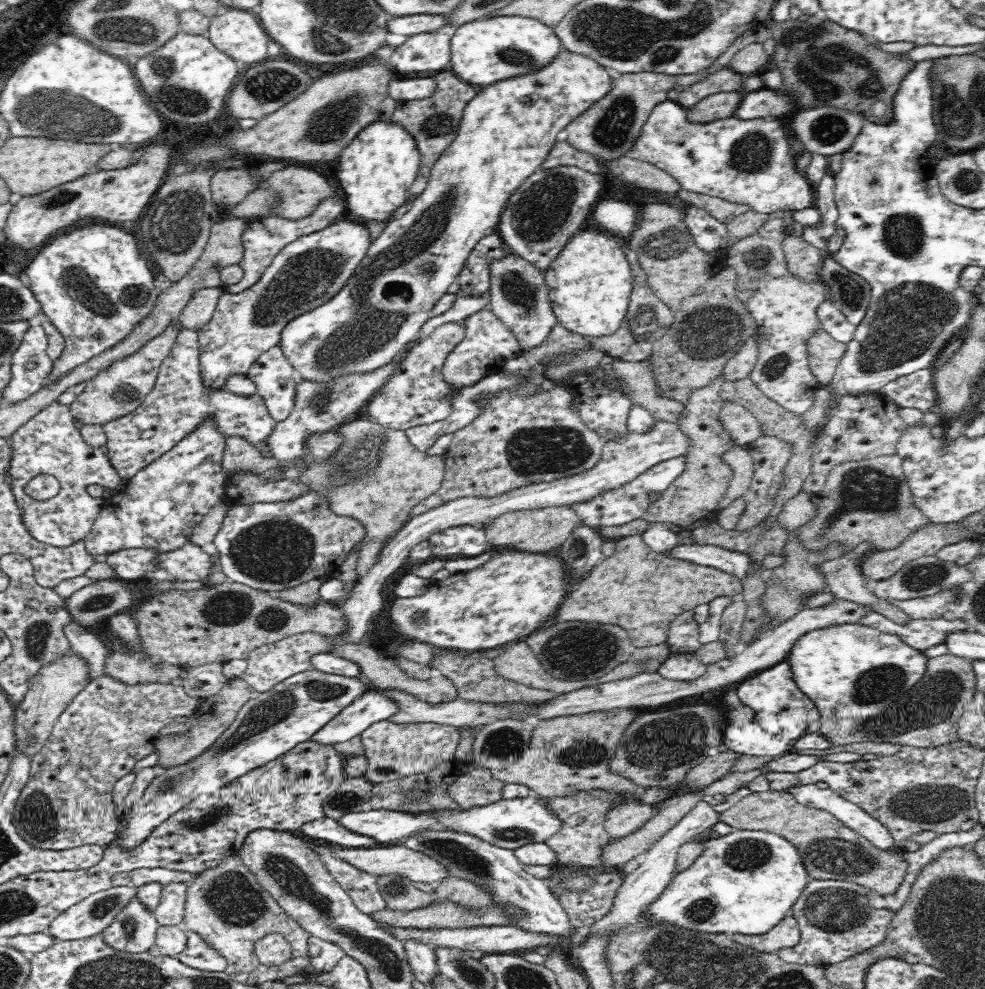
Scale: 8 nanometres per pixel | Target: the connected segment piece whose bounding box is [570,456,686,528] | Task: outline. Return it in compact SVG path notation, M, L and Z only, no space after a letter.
M685 456L662 462L650 468L644 475L634 478L632 482L628 482L628 484L616 488L616 490L608 490L608 492L596 496L596 498L592 498L590 502L582 502L570 507L576 511L584 525L594 528L624 526L624 524L628 524L636 518L643 518L643 514L650 506L647 496L654 491L663 492L663 490L666 490L676 478L680 477L680 474L684 473L685 467Z

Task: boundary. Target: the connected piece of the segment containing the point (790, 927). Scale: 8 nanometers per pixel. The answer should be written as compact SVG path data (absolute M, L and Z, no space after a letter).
M792 914L778 922L767 934L756 937L738 934L729 936L734 942L752 948L760 953L776 953L786 948L793 948L800 943L801 933L798 921Z

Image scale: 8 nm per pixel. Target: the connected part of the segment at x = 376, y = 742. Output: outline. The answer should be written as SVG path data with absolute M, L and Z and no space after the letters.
M390 720L375 722L362 734L362 745L366 758L364 777L371 783L390 782L411 774L426 773L454 761L459 730L456 727L435 723L396 723Z

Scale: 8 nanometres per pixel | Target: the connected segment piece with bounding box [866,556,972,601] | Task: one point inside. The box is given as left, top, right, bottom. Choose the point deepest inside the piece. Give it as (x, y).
(925, 576)

